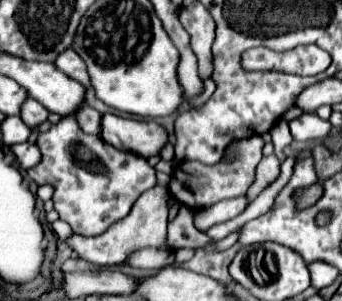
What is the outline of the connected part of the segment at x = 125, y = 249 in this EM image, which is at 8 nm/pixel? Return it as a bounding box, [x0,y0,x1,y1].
[65,185,175,267]

